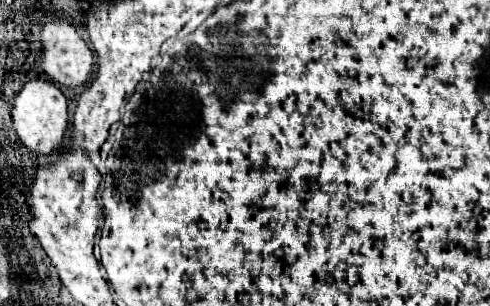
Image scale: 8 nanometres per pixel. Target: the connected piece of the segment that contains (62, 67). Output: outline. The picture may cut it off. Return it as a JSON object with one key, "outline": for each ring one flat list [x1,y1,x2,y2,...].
{"outline":[[47,19,41,29,41,45,43,45,43,55,41,55,41,65,43,71,49,75,51,81,67,85,67,87,79,87,89,81,93,73,93,53,87,47,87,43,77,35,75,27,69,25,63,19]]}

